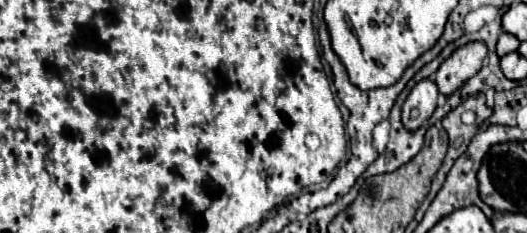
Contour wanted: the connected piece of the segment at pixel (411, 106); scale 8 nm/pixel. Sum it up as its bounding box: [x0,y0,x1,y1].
[403,77,439,131]

